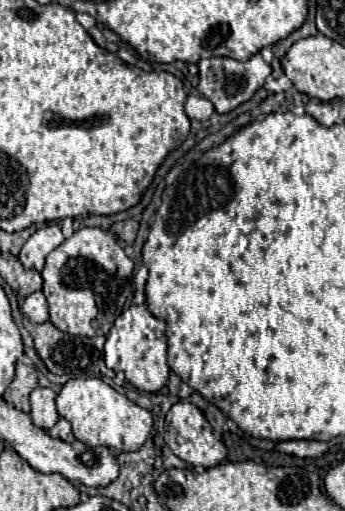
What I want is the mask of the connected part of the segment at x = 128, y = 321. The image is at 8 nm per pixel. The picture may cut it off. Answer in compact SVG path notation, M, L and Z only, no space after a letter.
M146 304L130 306L116 318L110 334L106 336L106 344L104 344L106 366L114 372L124 372L126 380L134 388L142 392L158 392L168 382L168 374L170 374L170 368L166 364L168 346L166 346L164 330L166 330L166 322L152 316Z

